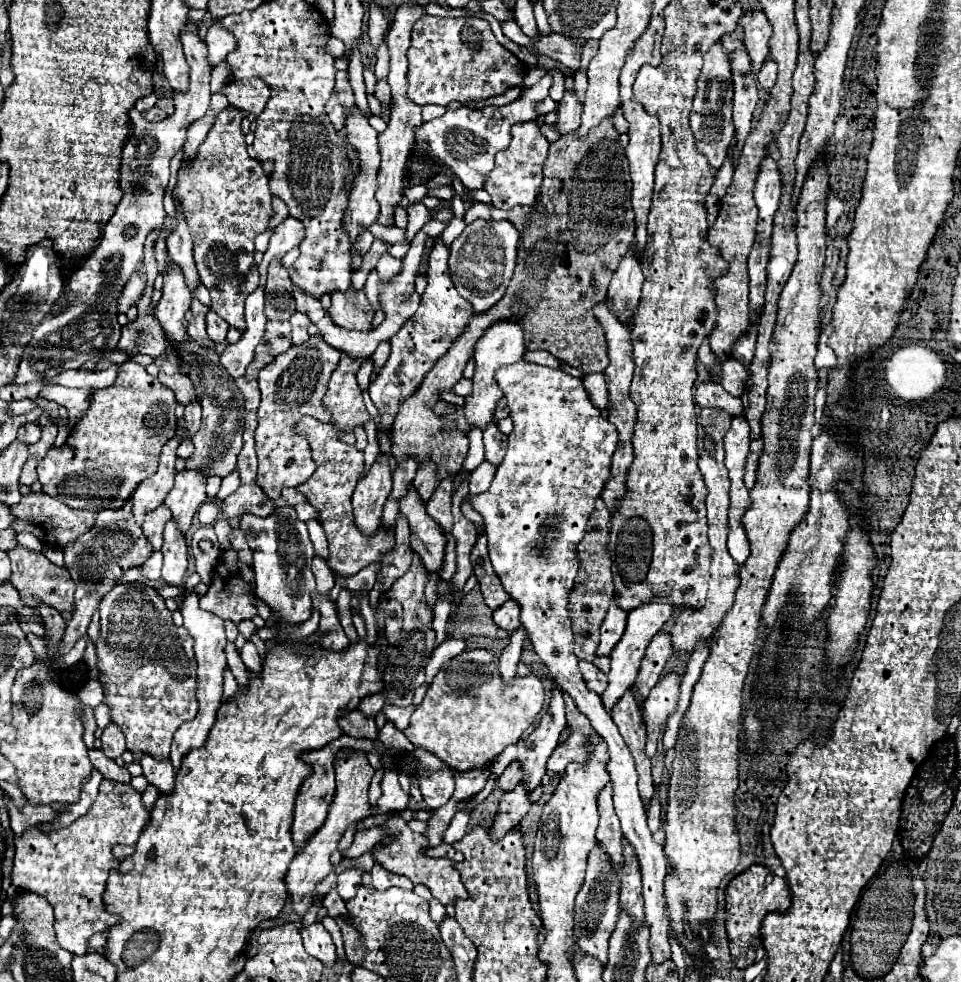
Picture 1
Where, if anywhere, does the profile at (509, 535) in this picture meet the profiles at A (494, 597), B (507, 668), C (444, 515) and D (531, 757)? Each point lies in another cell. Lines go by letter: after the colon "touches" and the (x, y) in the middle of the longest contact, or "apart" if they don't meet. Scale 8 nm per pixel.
A: touches (501, 583)
B: touches (525, 631)
C: apart
D: touches (558, 685)

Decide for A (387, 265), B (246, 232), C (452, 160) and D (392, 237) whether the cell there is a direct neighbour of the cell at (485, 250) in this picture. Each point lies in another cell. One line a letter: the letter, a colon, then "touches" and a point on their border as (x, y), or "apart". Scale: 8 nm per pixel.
A: apart
B: apart
C: apart
D: apart

